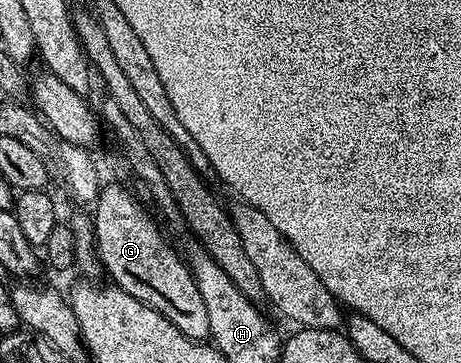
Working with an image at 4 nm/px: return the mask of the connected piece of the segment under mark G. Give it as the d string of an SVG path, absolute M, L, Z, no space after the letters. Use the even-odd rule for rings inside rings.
M102 186L92 211L91 234L95 255L99 263L101 259L106 273L113 278L110 280L131 293L131 297L163 313L163 317L167 317L167 321L171 321L171 325L187 337L208 340L207 305L203 305L199 285L193 280L189 265L179 254L178 248L176 251L165 240L166 232L159 226L158 220L152 214L149 216L144 205L125 187Z

